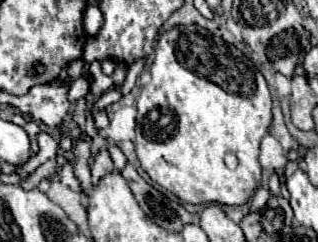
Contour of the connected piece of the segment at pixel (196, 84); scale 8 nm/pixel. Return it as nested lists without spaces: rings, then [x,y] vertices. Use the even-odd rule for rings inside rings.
[[[196,24],[174,26],[160,36],[150,74],[152,78],[142,88],[136,102],[138,118],[134,144],[142,168],[156,184],[176,194],[182,202],[216,202],[226,206],[246,204],[262,180],[262,168],[258,164],[260,140],[268,134],[272,124],[272,100],[264,76],[234,44],[224,42],[220,36],[214,36]],[[230,154],[238,158],[236,168],[226,166],[225,158]]]

